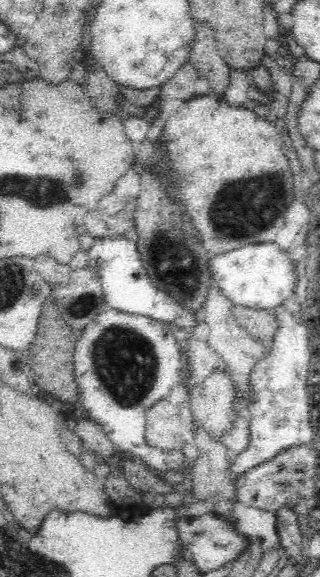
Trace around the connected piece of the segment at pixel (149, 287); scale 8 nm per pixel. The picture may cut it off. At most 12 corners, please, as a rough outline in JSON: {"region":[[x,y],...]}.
{"region":[[134,237],[87,253],[109,309],[194,330],[202,310],[150,283]]}

